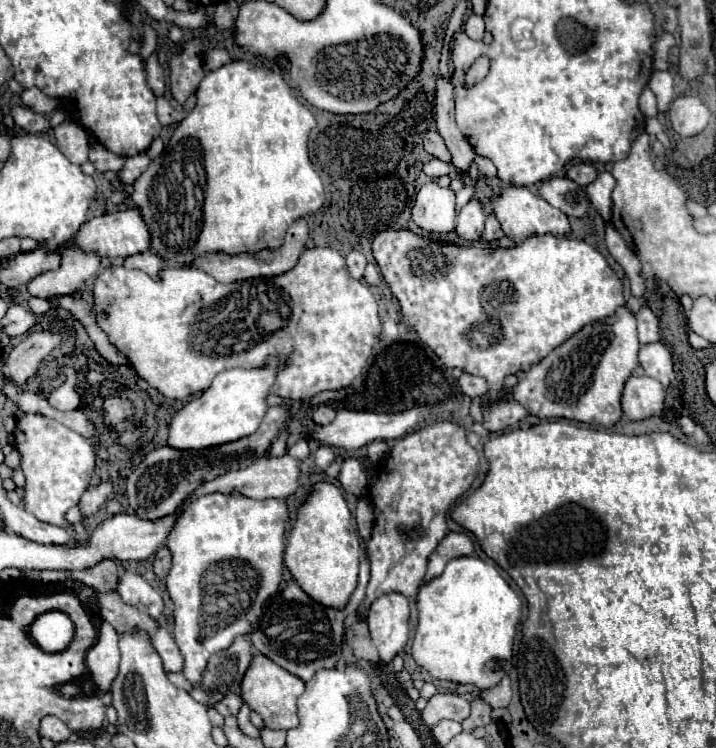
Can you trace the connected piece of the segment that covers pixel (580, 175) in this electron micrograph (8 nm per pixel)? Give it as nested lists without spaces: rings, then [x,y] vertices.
[[[579,162],[579,164],[569,166],[567,176],[569,176],[573,182],[577,182],[577,184],[587,186],[587,184],[591,184],[591,182],[597,178],[597,170],[595,170],[595,166],[593,166],[593,164]]]

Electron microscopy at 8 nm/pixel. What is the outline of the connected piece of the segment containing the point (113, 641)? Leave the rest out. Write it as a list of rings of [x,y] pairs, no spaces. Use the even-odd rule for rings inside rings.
[[[103,622],[99,628],[97,644],[87,652],[87,668],[91,672],[93,684],[99,688],[99,694],[109,692],[111,682],[119,672],[121,654],[119,654],[117,642],[119,642],[119,636],[115,628]]]

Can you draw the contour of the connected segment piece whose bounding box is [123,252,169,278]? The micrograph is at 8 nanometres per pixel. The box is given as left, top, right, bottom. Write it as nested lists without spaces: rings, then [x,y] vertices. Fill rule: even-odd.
[[[141,252],[141,254],[127,256],[125,262],[123,262],[123,266],[139,266],[139,270],[143,270],[143,272],[147,272],[149,276],[155,278],[155,276],[159,274],[159,270],[167,268],[169,264],[167,264],[163,258],[159,258],[159,256],[151,254],[151,252]]]

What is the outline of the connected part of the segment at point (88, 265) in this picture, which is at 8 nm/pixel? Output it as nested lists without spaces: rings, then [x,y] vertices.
[[[69,248],[63,254],[59,270],[49,270],[37,276],[33,282],[27,284],[27,292],[45,300],[51,300],[61,294],[73,294],[87,278],[97,274],[99,260],[101,258],[93,252]]]

